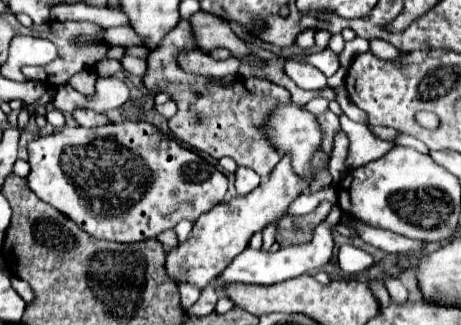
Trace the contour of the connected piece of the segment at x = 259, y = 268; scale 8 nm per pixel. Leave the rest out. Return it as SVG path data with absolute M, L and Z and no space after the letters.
M333 218L323 220L315 232L313 238L305 244L293 244L293 246L283 246L277 252L263 252L263 250L253 250L247 248L243 250L229 266L227 272L223 272L223 276L219 276L219 280L215 280L215 286L223 286L227 282L243 282L243 284L279 284L291 278L297 278L301 274L315 274L317 270L321 270L323 266L327 266L331 262L333 256L333 238L331 238L331 226L333 226Z

